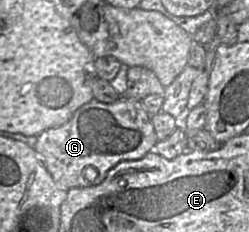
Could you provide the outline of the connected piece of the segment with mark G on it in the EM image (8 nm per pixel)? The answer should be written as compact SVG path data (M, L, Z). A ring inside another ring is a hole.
M121 96L113 103L92 99L77 109L65 124L38 135L34 150L43 160L56 185L69 190L99 185L111 168L121 161L144 157L154 151L157 141L151 115L144 109L141 101ZM89 166L97 170L97 177L91 181L84 176L84 171Z

